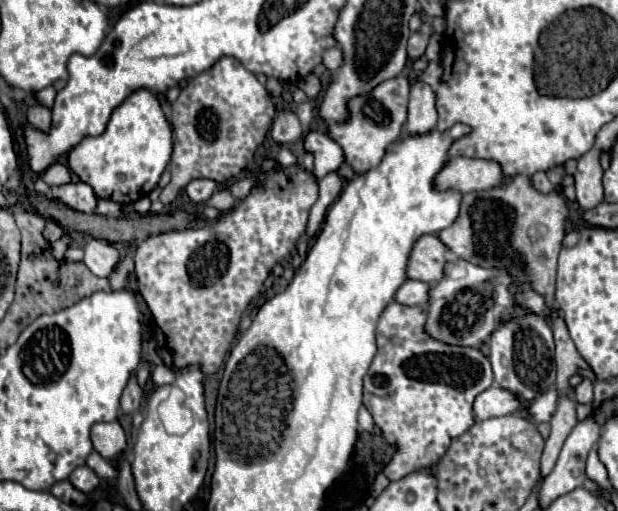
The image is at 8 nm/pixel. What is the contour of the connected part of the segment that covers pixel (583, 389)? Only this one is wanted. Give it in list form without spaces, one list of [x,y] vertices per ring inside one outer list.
[[[582,378],[582,382],[576,386],[576,400],[586,404],[592,402],[592,380],[590,378]]]

